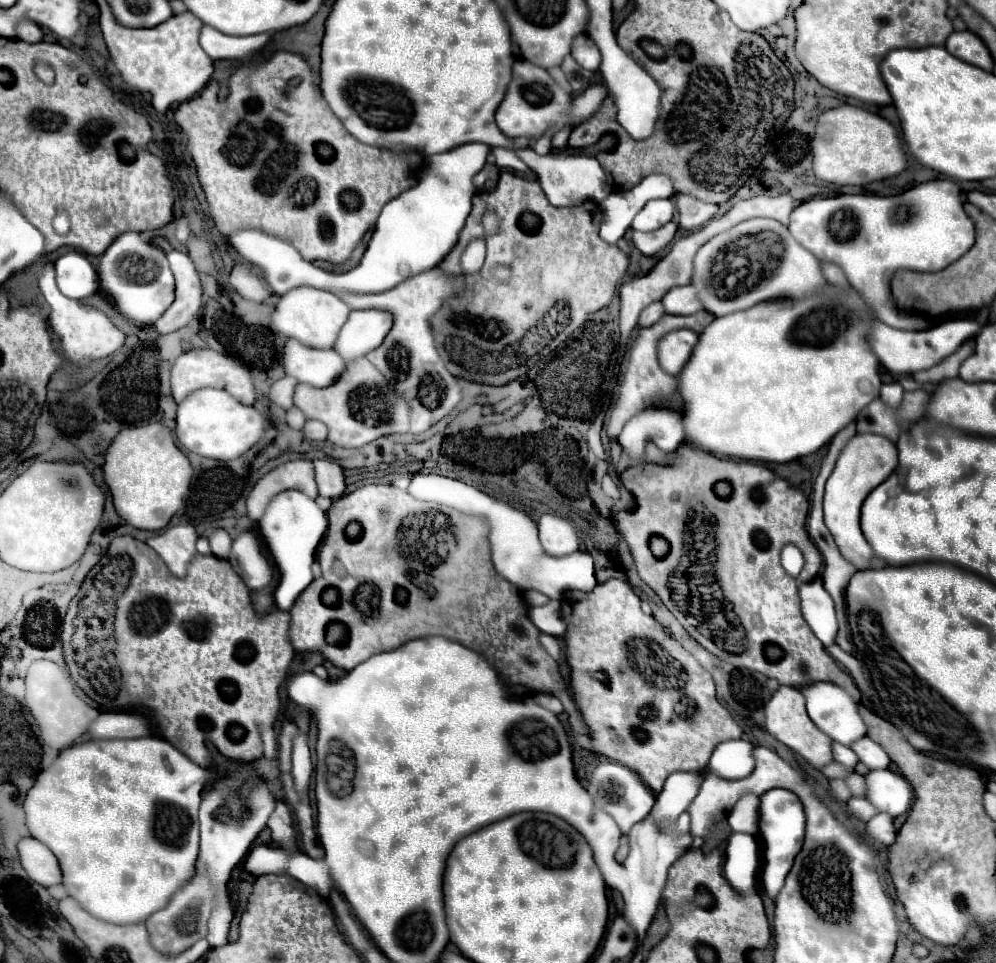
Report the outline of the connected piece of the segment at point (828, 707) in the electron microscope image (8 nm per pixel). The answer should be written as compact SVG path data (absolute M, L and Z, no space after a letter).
M815 683L803 687L801 693L807 699L809 719L833 741L851 745L865 737L867 729L857 713L857 703L833 683Z

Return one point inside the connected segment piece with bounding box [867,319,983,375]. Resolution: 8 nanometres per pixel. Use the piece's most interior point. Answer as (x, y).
(905, 352)

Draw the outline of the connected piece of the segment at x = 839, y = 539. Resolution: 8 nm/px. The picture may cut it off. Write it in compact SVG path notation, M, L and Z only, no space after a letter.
M855 435L841 451L835 469L827 479L825 499L823 499L825 525L833 533L833 539L841 549L843 557L851 561L859 571L867 569L869 559L873 557L873 549L865 541L859 527L861 503L879 483L883 483L893 473L895 467L897 467L897 447L889 439L881 435Z

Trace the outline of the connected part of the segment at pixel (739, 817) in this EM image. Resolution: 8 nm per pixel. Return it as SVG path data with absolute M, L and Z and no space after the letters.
M743 795L727 817L733 831L751 833L751 835L755 835L759 829L757 819L759 819L759 797L757 795Z

